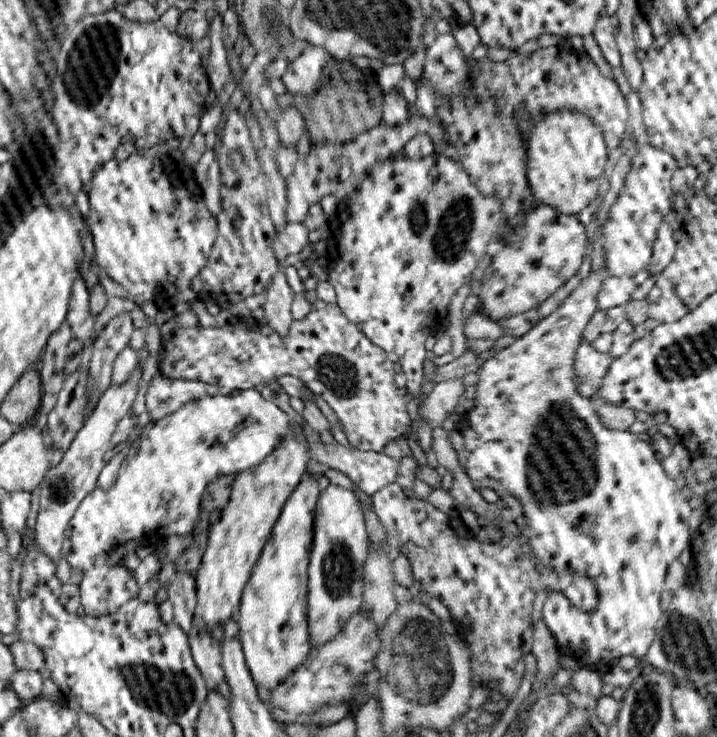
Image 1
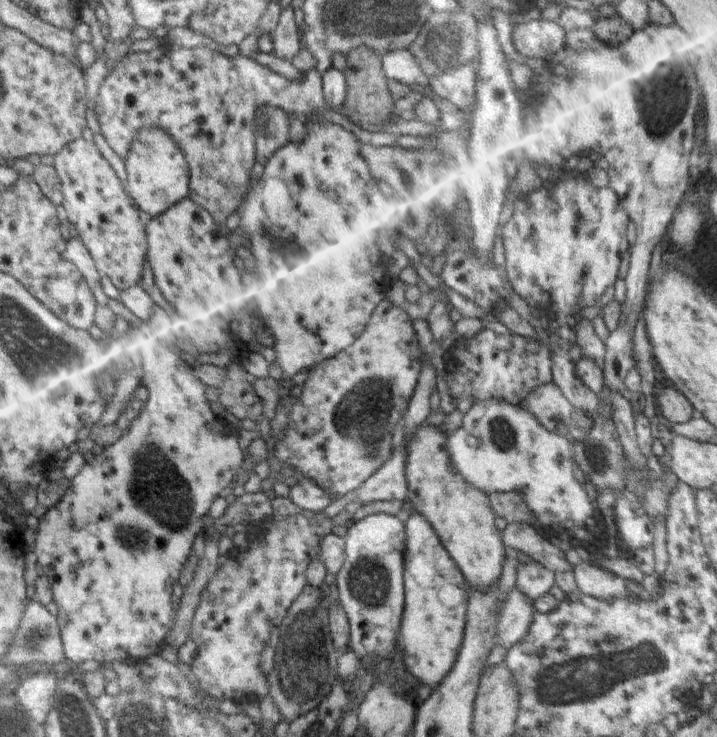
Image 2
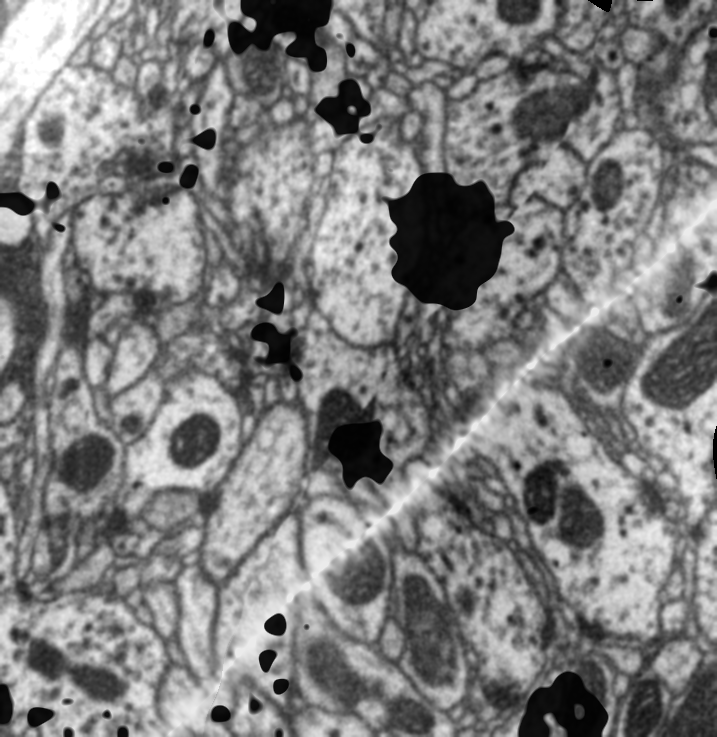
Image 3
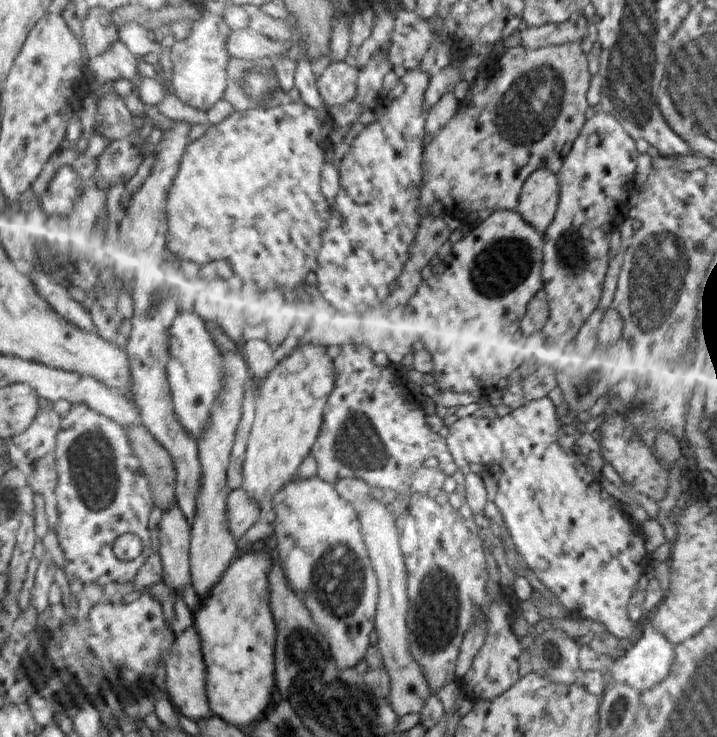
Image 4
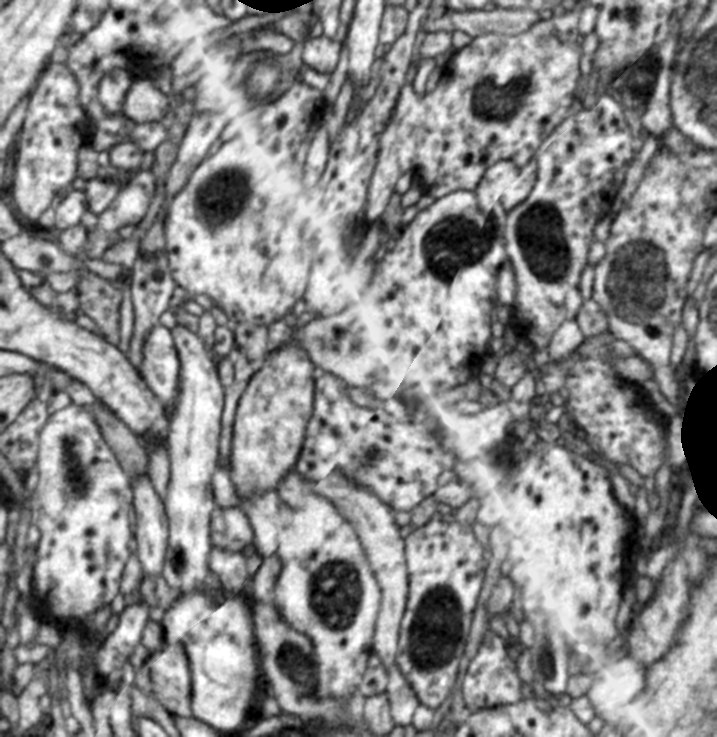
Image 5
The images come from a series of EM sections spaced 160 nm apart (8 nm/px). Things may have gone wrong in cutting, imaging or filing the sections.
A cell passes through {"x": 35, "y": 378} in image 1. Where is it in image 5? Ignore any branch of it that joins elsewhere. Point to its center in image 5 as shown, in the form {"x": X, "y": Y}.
{"x": 3, "y": 399}

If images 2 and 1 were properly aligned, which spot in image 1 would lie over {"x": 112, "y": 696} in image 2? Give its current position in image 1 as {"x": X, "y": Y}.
{"x": 595, "y": 697}

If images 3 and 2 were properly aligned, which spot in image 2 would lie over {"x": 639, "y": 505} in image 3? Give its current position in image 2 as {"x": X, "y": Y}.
{"x": 83, "y": 510}

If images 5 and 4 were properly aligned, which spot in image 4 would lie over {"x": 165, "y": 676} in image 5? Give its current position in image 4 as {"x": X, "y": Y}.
{"x": 167, "y": 665}

